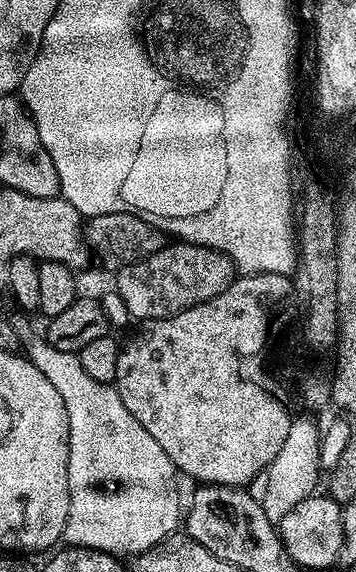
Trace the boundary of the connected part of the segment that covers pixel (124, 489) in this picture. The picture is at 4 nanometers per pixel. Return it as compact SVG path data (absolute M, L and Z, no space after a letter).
M43 335L33 338L28 343L25 356L33 363L33 367L37 367L37 371L41 375L45 375L45 379L49 379L49 383L53 387L57 387L57 395L61 395L61 399L65 403L65 415L69 419L69 519L65 523L63 541L68 546L80 545L86 549L99 549L103 553L112 555L120 555L119 553L137 555L164 541L170 533L176 532L181 525L181 505L179 509L179 497L175 494L175 477L177 478L175 465L169 459L169 455L165 455L165 451L161 451L161 443L157 443L157 439L153 439L153 435L149 435L149 431L145 431L145 427L141 427L141 423L137 423L137 419L133 419L133 415L129 415L129 407L125 407L125 403L121 403L121 395L115 389L114 384L92 379L81 368L78 353L61 351L57 347L53 347L53 343L49 343L46 336Z

